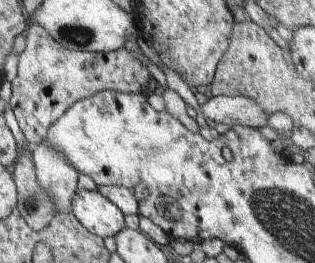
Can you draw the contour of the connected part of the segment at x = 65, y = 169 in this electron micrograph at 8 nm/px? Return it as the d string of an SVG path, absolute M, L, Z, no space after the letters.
M49 144L32 146L39 181L48 189L60 211L72 211L72 199L78 191L80 171L67 154Z

